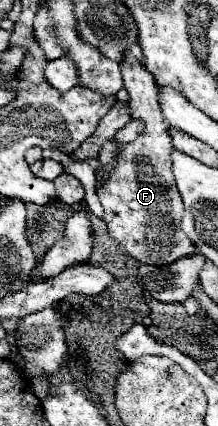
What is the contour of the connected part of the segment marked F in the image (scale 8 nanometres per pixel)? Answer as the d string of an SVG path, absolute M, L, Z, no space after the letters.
M126 55L120 63L124 87L128 91L128 107L132 119L144 123L142 135L136 141L124 145L120 155L114 155L114 141L104 143L98 161L110 163L116 157L116 167L110 173L106 185L100 189L100 203L104 207L104 223L108 225L110 235L126 247L126 251L148 265L170 265L186 255L194 253L194 245L180 229L182 219L182 199L178 195L170 151L172 139L168 135L168 125L164 123L162 111L158 107L158 87L154 77L134 59L134 55Z

